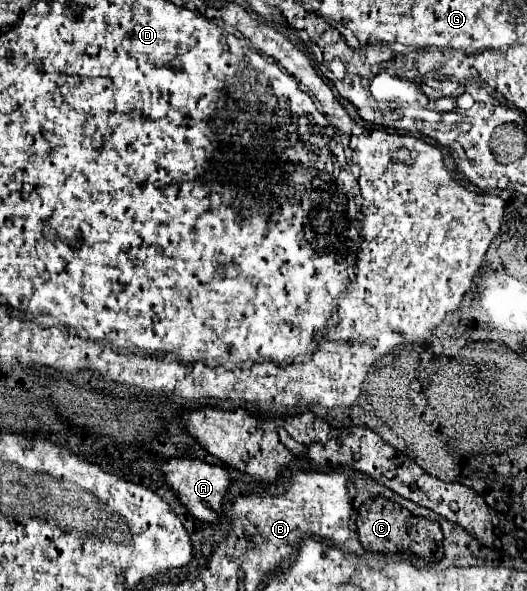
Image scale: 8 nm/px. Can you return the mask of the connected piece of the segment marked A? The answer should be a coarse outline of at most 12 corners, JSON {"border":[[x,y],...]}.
{"border":[[196,458],[160,464],[188,512],[222,520],[232,476]]}

